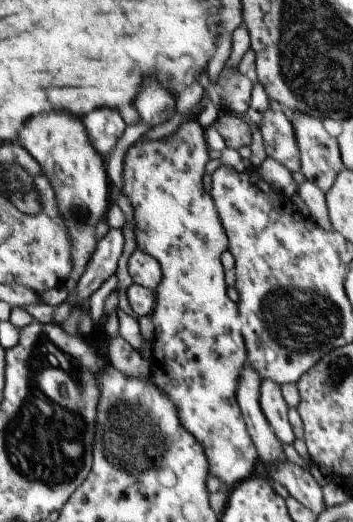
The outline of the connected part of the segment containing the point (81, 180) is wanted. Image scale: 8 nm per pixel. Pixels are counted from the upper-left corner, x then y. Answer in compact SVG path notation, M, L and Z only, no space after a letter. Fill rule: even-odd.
M48 112L32 116L32 120L22 124L18 142L34 160L38 161L42 173L48 177L71 240L72 268L64 282L68 296L74 293L76 282L95 249L97 242L94 239L94 227L104 219L104 213L109 205L109 183L105 166L101 156L91 145L91 140L88 140L80 120L68 112Z

